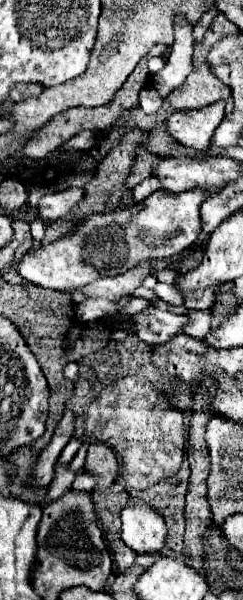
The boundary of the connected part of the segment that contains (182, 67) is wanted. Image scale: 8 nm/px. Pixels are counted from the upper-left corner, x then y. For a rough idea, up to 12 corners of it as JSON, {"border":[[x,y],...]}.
{"border":[[176,20],[176,40],[154,86],[162,98],[192,70],[192,26]]}

